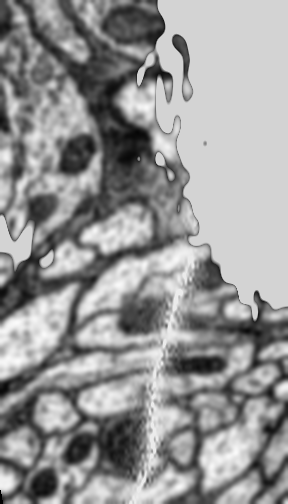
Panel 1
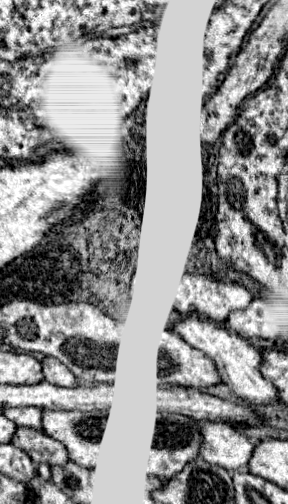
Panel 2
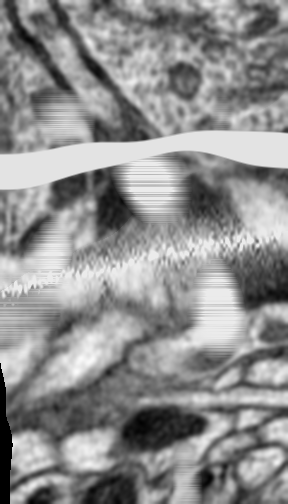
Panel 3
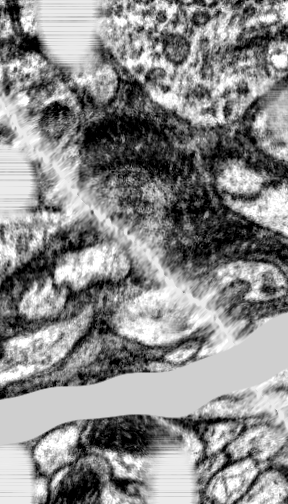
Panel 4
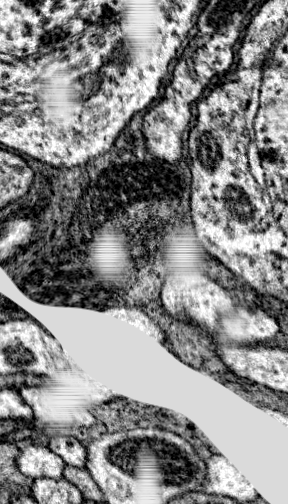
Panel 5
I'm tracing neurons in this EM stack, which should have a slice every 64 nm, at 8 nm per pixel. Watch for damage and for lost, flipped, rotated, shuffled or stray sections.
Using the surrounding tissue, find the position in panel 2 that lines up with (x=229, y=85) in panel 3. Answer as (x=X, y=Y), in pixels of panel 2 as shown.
(x=21, y=95)

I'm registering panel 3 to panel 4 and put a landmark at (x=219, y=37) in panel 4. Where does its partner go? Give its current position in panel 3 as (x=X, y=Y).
(x=239, y=75)

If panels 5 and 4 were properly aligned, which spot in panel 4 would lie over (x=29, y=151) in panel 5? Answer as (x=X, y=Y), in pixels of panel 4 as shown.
(x=242, y=107)

